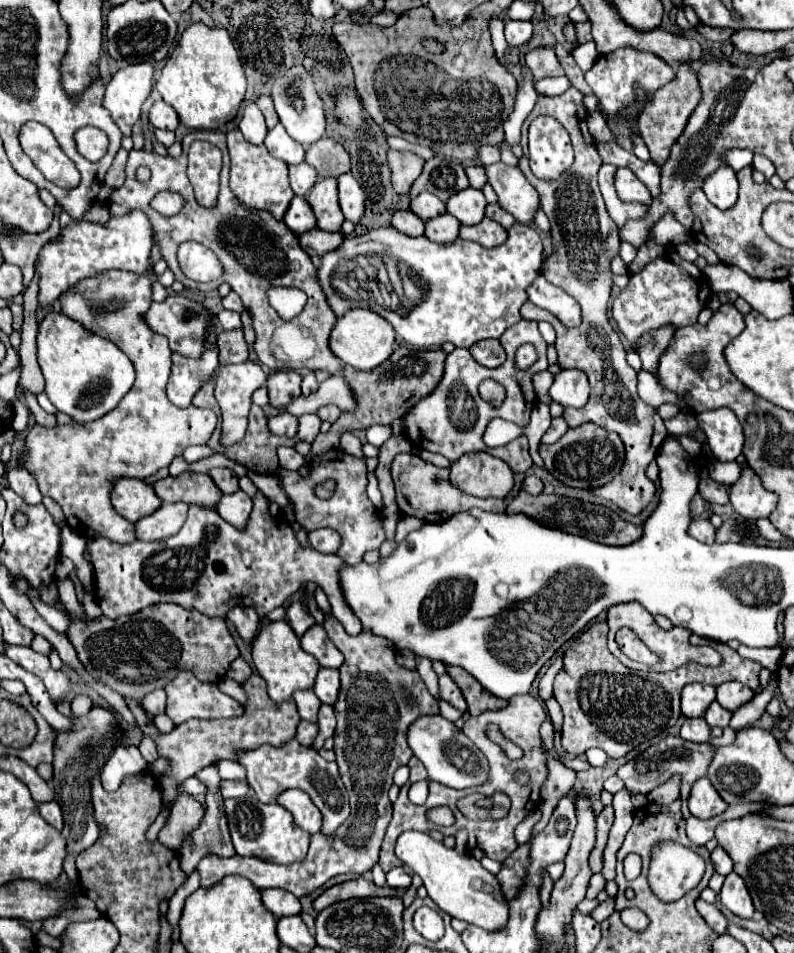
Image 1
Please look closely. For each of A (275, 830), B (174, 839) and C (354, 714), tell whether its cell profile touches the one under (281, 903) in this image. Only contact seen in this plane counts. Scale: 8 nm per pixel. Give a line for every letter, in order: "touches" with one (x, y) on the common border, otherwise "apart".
A: apart
B: apart
C: touches (281, 888)

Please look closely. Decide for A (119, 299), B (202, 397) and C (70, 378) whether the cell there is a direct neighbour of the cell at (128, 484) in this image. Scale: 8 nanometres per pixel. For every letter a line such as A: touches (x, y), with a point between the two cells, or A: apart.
A: touches (110, 497)
B: apart
C: apart

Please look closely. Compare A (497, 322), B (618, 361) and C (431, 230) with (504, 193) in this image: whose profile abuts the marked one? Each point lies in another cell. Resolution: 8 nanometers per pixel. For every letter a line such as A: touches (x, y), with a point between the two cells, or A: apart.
A: touches (523, 223)
B: touches (530, 184)
C: apart

